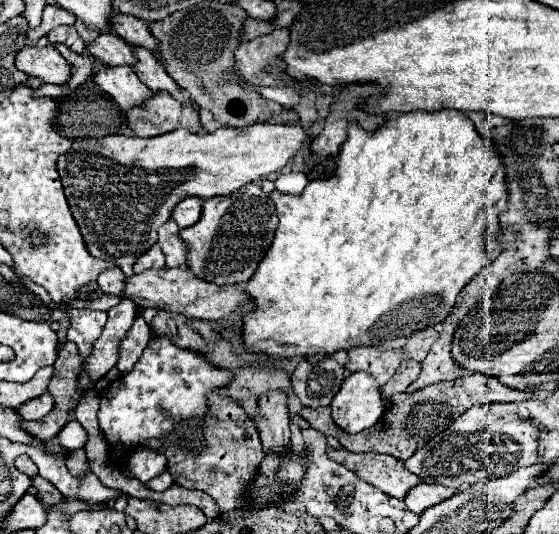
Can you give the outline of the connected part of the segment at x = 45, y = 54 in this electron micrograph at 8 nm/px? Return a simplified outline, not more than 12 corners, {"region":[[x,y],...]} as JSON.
{"region":[[35,48],[31,76],[65,84],[71,66],[55,48]]}

